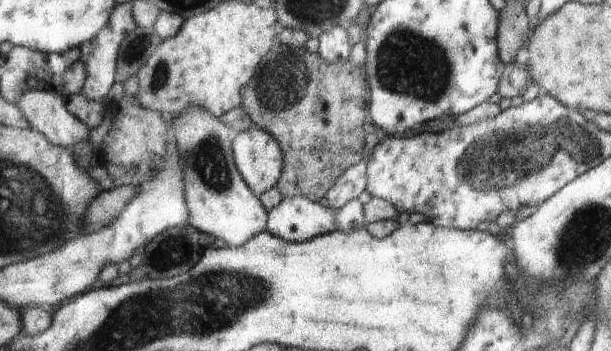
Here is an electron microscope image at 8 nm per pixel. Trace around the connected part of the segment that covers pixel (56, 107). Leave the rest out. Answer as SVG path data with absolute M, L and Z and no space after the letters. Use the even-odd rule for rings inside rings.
M32 88L18 104L35 130L46 134L58 147L70 147L89 137L89 130L69 112L65 98L51 91Z

